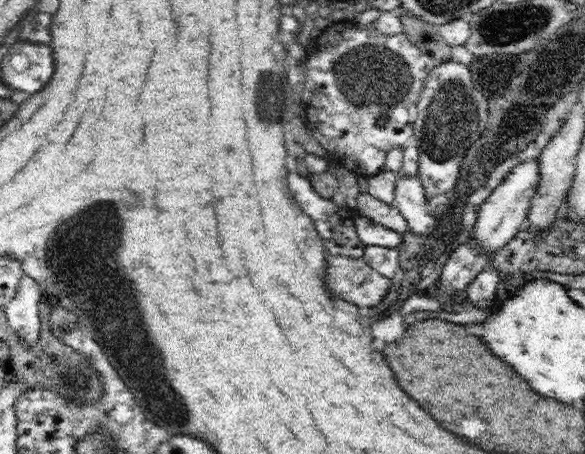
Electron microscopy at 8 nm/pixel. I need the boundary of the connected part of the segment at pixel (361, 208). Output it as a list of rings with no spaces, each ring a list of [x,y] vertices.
[[[369,192],[359,193],[356,201],[356,211],[360,215],[364,215],[400,234],[409,230],[406,219],[396,209],[395,204],[386,204],[384,201],[373,197]]]

